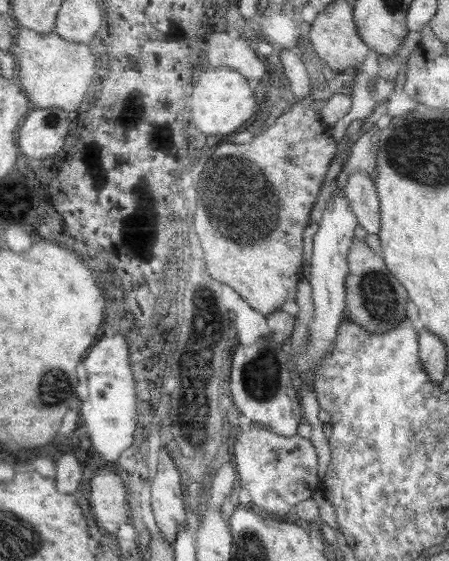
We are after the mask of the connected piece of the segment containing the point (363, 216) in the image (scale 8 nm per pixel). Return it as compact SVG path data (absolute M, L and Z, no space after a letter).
M366 172L350 174L343 190L359 226L370 235L376 235L381 228L381 211L375 182L369 174Z

